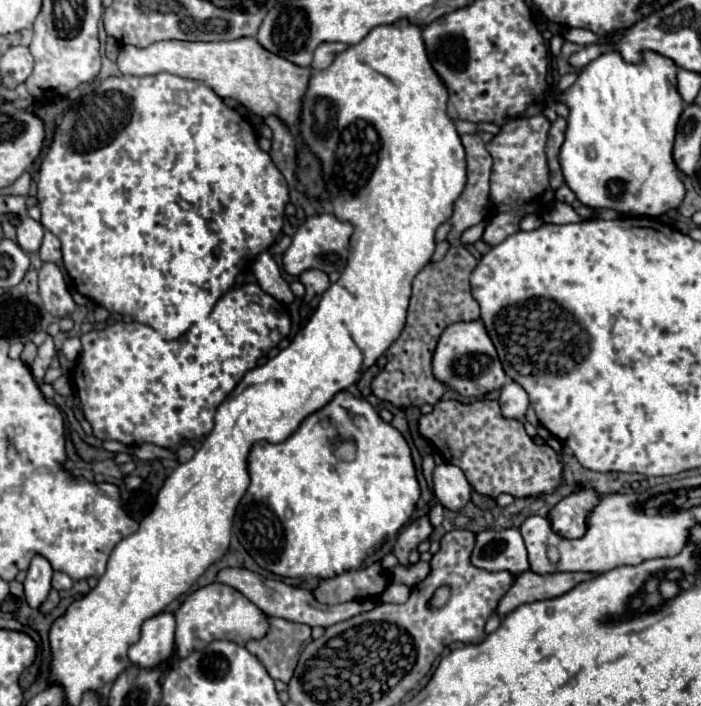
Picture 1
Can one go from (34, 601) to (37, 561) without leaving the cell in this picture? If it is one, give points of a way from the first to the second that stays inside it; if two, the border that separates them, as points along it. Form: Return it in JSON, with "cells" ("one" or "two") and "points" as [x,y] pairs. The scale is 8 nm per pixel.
{"cells":"one","points":[[46,572]]}

